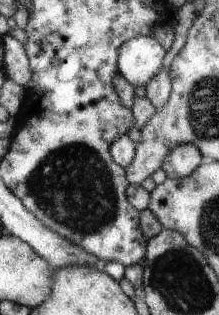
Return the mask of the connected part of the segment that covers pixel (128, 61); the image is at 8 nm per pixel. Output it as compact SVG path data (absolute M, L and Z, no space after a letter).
M134 37L120 48L119 74L134 88L146 86L163 67L166 52L154 37Z

